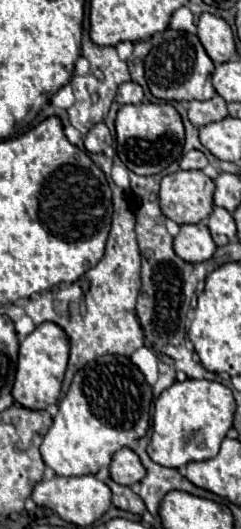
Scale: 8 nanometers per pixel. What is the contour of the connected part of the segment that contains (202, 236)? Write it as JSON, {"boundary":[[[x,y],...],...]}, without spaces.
{"boundary":[[[202,223],[182,225],[180,233],[174,237],[174,253],[188,263],[208,261],[216,251],[216,245]]]}

